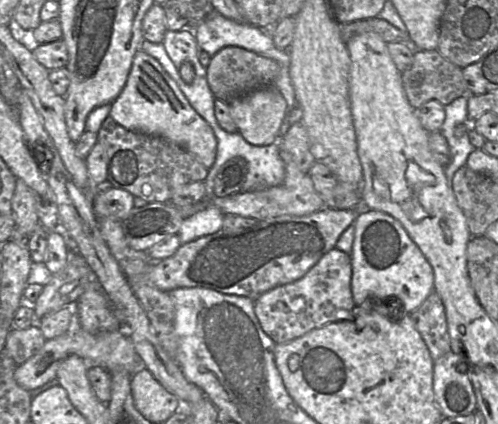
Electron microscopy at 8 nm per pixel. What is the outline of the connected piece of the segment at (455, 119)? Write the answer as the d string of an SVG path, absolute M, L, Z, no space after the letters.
M466 93L445 106L446 117L440 133L446 138L451 152L451 162L444 168L450 183L457 170L466 166L469 155L476 150L464 127L466 120L469 120L467 105L470 96L471 94Z

